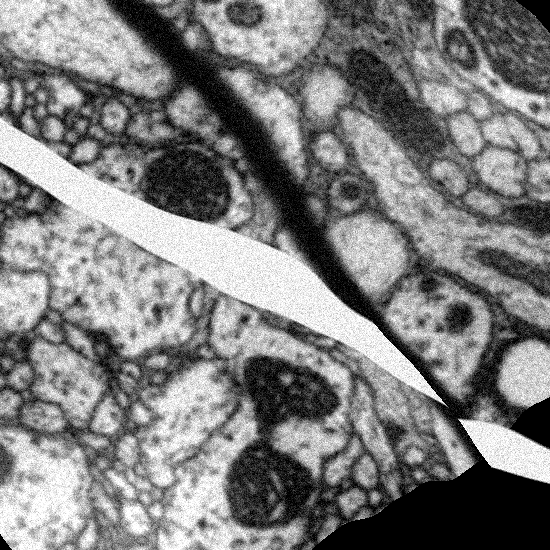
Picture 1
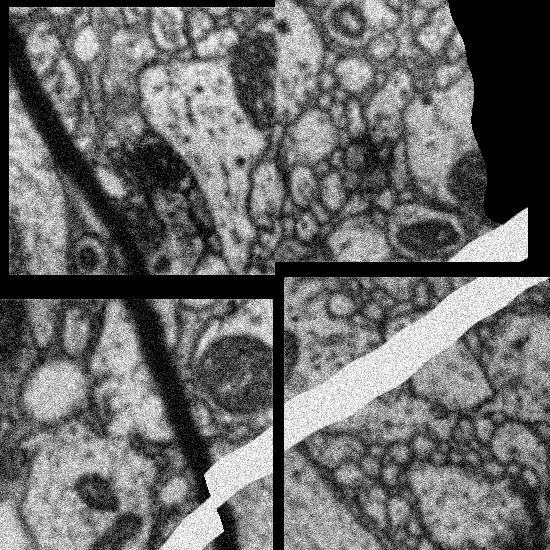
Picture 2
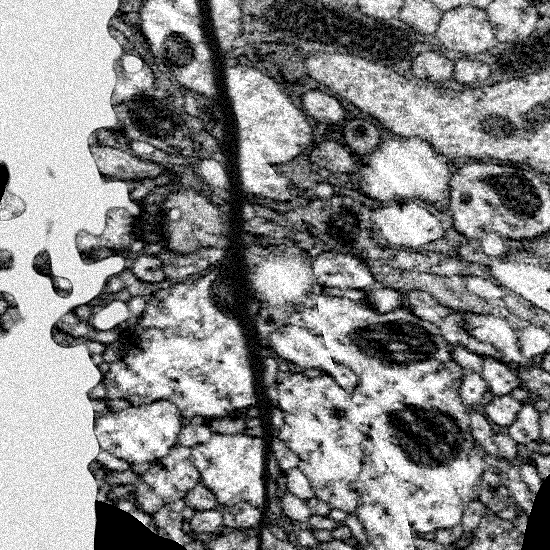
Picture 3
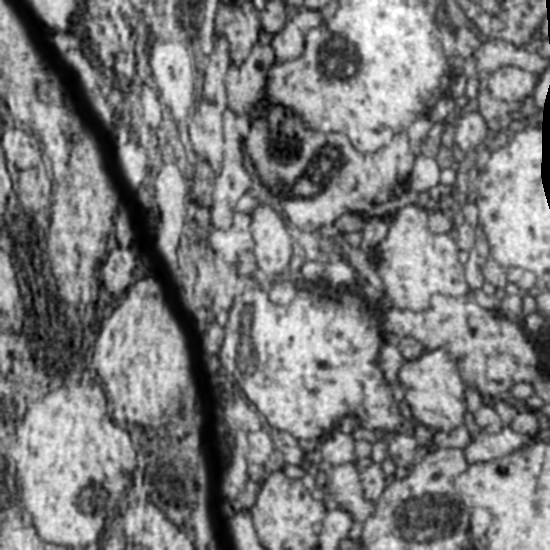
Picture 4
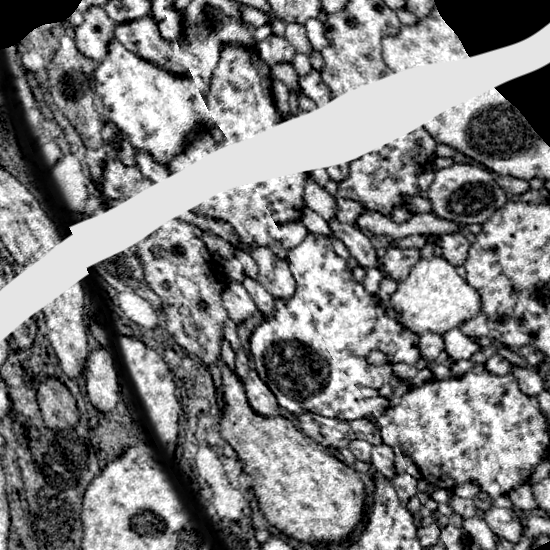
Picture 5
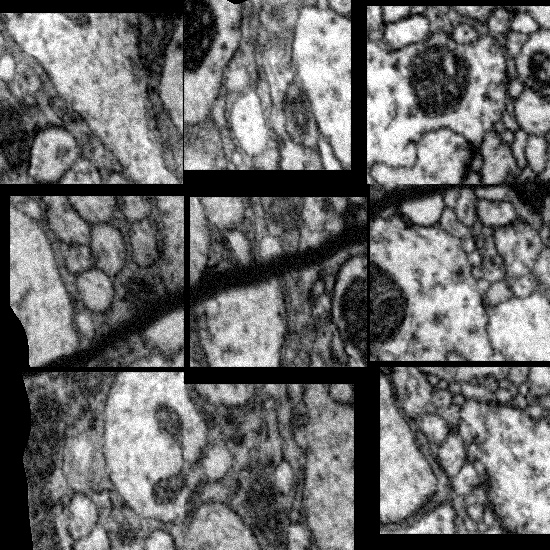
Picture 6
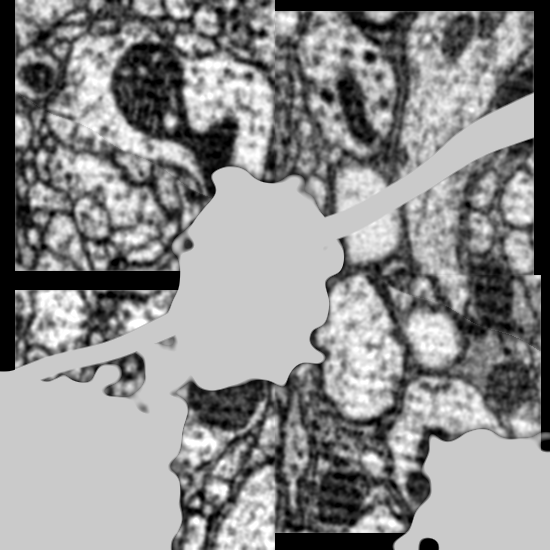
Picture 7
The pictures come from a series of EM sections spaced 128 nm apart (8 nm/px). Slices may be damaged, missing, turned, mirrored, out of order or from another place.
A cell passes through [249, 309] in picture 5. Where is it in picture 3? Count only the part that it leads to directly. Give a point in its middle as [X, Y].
[347, 273]

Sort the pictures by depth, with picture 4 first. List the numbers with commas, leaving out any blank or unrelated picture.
4, 3, 1, 7, 2, 6, 5

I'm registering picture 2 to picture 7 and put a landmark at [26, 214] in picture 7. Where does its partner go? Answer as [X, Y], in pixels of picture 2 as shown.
[369, 166]

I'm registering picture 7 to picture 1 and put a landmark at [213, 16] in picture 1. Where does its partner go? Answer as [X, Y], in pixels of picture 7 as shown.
[402, 472]

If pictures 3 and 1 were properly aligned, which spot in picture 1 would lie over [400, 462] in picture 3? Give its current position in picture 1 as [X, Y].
[223, 508]

